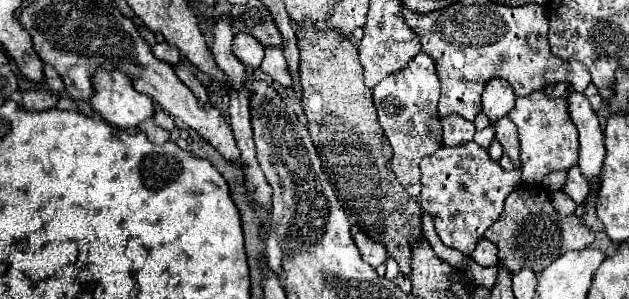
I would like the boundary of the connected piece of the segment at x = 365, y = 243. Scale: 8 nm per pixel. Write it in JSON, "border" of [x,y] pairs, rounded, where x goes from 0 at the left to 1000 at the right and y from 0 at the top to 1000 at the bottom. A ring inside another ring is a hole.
{"border":[[[569,776],[563,789],[563,809],[566,809],[566,823],[569,823],[572,849],[576,849],[576,870],[585,876],[591,896],[598,896],[598,890],[614,876],[617,849],[614,849],[610,823],[604,823],[604,809],[591,809],[579,776]]]}

